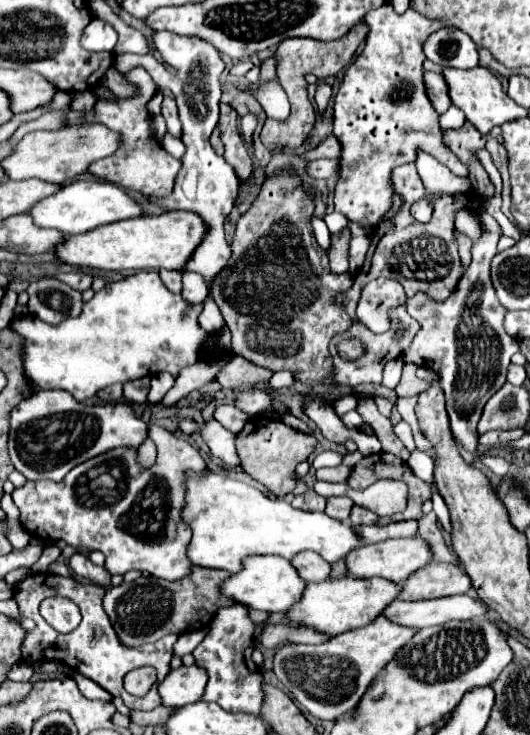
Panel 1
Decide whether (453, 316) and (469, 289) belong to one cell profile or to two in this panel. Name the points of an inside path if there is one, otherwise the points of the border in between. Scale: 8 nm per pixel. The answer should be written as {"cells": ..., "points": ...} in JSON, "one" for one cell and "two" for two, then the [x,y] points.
{"cells":"one","points":[[458,302]]}

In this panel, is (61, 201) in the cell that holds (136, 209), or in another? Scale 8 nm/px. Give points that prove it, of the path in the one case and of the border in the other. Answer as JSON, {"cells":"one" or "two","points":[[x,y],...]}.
{"cells":"one","points":[[99,202]]}

